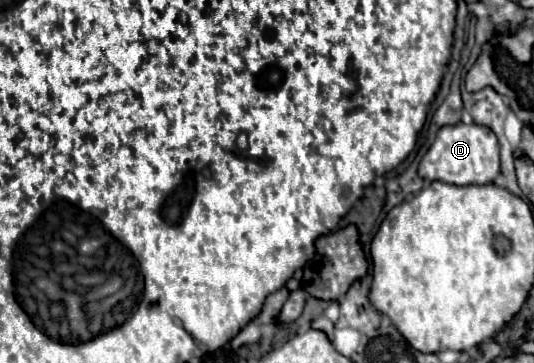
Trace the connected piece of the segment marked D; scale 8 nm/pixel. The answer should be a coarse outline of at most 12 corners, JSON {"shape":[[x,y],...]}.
{"shape":[[479,124],[437,132],[423,180],[489,184],[499,174],[495,132]]}

